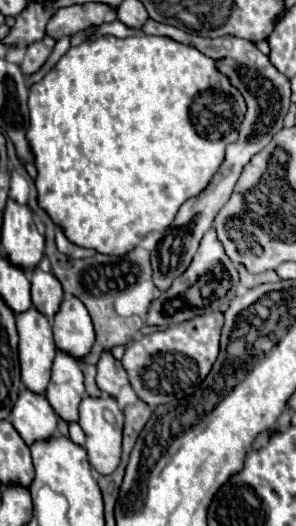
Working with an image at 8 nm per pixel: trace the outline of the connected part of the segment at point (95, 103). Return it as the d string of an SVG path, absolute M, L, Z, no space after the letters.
M103 34L95 40L85 40L79 46L71 46L61 56L61 60L43 76L43 80L31 86L29 92L31 128L27 132L27 140L35 154L35 166L39 172L35 180L39 192L39 204L51 216L51 220L65 230L71 242L83 248L93 248L101 254L121 256L131 248L135 248L145 234L153 230L163 232L173 222L179 206L191 196L197 196L201 190L205 190L211 176L217 172L221 160L225 158L225 146L237 142L237 130L243 118L245 118L245 100L241 100L241 92L237 92L237 88L229 84L227 76L221 76L221 72L217 72L217 60L205 56L193 46L175 42L173 38L167 36L149 36L149 34L139 34L131 38L115 38Z

